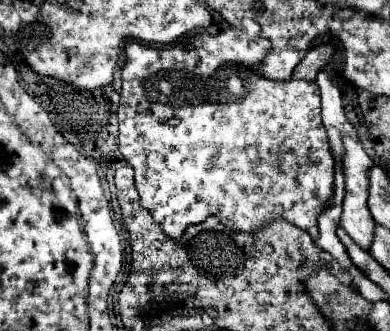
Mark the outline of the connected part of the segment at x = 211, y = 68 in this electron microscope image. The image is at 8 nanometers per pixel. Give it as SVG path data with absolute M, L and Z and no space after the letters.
M243 20L241 28L229 28L229 30L223 30L219 34L215 34L215 36L201 34L199 38L201 40L199 40L197 48L183 48L179 44L157 48L157 46L147 46L147 44L141 44L141 42L129 42L125 46L125 66L121 70L123 88L121 88L121 102L119 102L119 110L117 110L119 150L121 150L123 158L127 160L127 164L135 170L135 188L139 192L141 206L145 210L149 210L153 220L173 240L179 240L189 226L205 222L209 216L219 218L219 222L223 226L229 226L235 232L259 232L271 220L283 218L283 220L295 224L297 228L309 232L313 240L319 238L317 218L333 202L333 194L335 194L333 192L333 174L335 174L333 166L335 166L335 160L333 160L331 148L327 146L327 132L323 130L323 124L321 124L321 102L319 102L319 88L317 88L317 82L315 81L317 74L325 68L325 64L331 62L333 46L331 44L321 44L321 46L310 48L303 60L296 66L296 69L299 70L294 72L291 80L279 82L279 80L263 78L257 72L263 58L265 58L265 54L267 54L267 50L271 48L269 40L259 36L257 22Z

